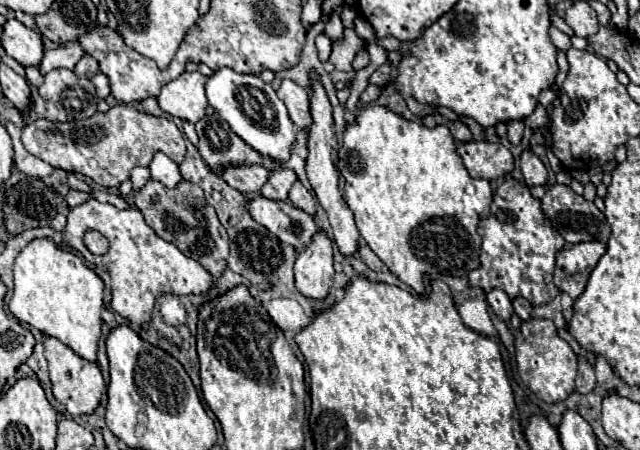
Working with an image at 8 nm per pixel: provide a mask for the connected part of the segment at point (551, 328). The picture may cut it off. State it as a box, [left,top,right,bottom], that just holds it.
[515,320,577,404]

